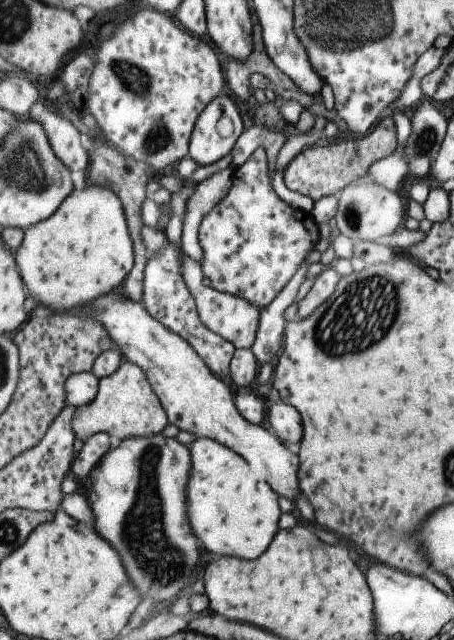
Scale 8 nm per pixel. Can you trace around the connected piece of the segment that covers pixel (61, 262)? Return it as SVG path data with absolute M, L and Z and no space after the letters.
M89 182L83 190L74 190L70 198L58 208L58 212L26 229L24 244L16 253L20 274L24 276L28 284L28 292L32 292L32 298L38 306L46 306L48 310L54 310L58 315L74 314L88 306L90 302L98 300L100 296L106 296L110 292L121 289L135 266L135 253L133 236L130 235L129 220L125 214L125 206L121 199L110 188L104 188L101 184L92 185Z

